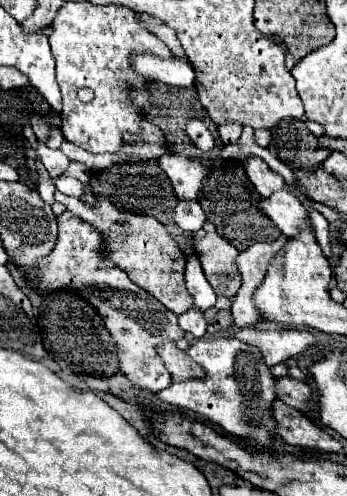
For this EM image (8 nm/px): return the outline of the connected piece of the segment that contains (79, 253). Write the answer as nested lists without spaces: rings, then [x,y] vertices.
[[[66,211],[66,215],[60,215],[58,219],[56,247],[46,259],[38,261],[40,277],[30,285],[38,291],[68,287],[80,293],[84,299],[88,299],[104,317],[104,323],[112,339],[116,341],[122,373],[128,377],[132,385],[158,393],[172,383],[172,377],[166,371],[162,359],[158,357],[156,345],[162,341],[184,339],[186,333],[178,325],[176,313],[172,313],[160,301],[156,301],[150,293],[134,285],[122,269],[100,259],[100,253],[98,253],[100,241],[102,241],[102,235],[94,227],[90,227],[88,223],[80,221],[70,211]]]

